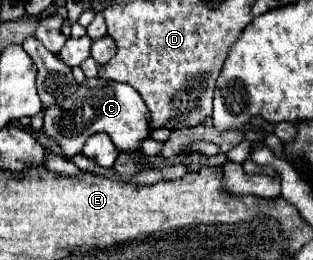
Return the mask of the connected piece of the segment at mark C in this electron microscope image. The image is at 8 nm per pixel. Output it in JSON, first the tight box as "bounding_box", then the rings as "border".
{"bounding_box":[42,78,150,160],"border":[[[86,78],[84,84],[78,88],[78,92],[58,104],[44,106],[44,126],[42,132],[52,138],[66,160],[74,158],[74,148],[78,148],[78,142],[88,140],[88,132],[106,132],[112,142],[120,148],[120,152],[140,152],[138,144],[150,136],[148,130],[148,108],[144,106],[144,100],[140,94],[128,86],[118,82],[104,82],[102,78]]]}

